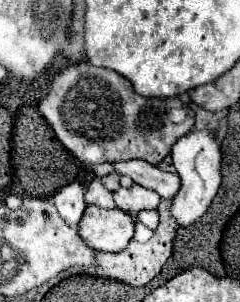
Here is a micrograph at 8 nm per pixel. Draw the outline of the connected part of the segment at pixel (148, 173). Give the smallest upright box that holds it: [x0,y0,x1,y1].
[115,160,179,198]

